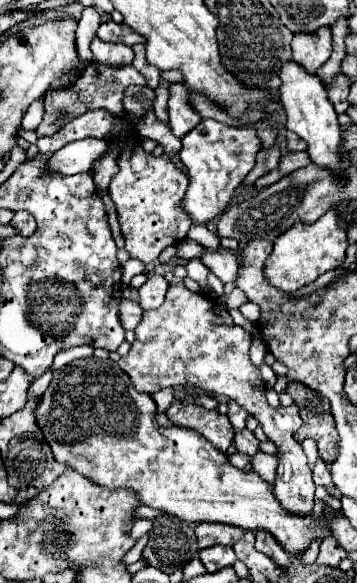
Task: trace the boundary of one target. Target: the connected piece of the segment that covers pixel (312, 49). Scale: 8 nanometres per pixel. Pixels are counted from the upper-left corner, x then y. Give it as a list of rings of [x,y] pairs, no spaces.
[[[324,27],[318,29],[318,33],[296,33],[292,39],[292,53],[308,73],[316,73],[332,55],[332,29]]]

